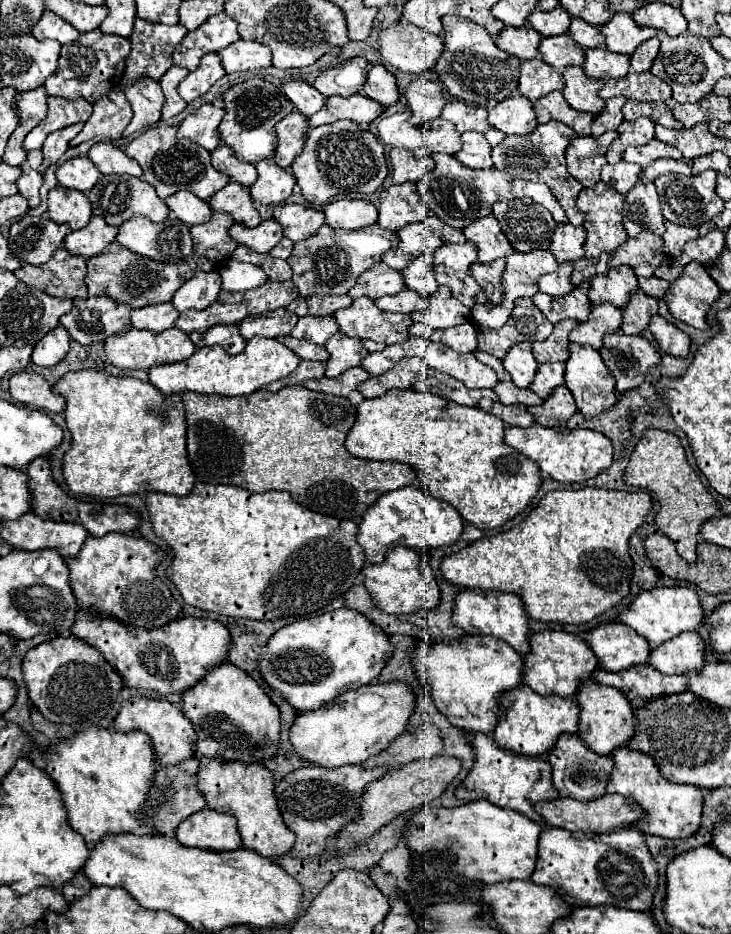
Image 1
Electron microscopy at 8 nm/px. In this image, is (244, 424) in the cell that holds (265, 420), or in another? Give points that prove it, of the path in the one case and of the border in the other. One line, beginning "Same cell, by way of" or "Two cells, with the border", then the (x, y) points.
Same cell, by way of (254, 421)

